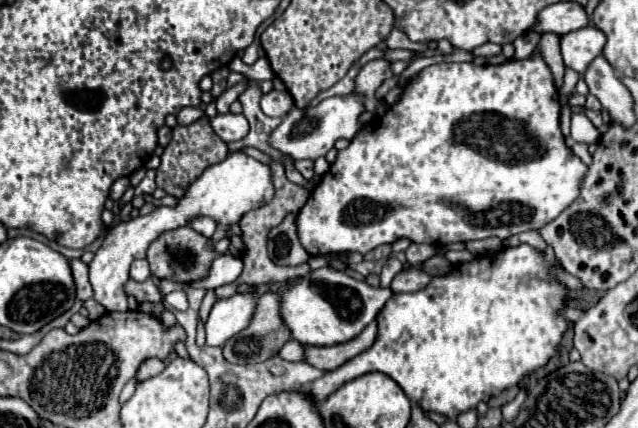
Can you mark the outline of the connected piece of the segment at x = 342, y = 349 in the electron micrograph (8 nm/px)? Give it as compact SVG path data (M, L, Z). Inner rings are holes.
M373 321L371 325L365 327L365 331L359 337L355 337L347 343L339 343L339 345L331 345L331 347L303 345L305 363L309 363L321 371L333 371L333 369L341 367L345 361L349 361L351 357L359 355L363 349L371 347L375 341L375 333L377 333L377 323Z

